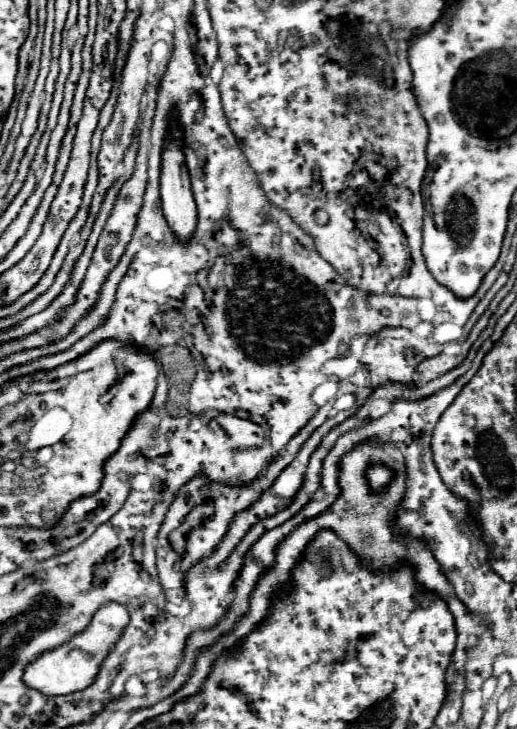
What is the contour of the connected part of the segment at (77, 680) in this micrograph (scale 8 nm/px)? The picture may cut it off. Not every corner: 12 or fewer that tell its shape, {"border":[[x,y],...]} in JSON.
{"border":[[105,603],[81,633],[41,653],[23,683],[43,695],[89,687],[129,613]]}

